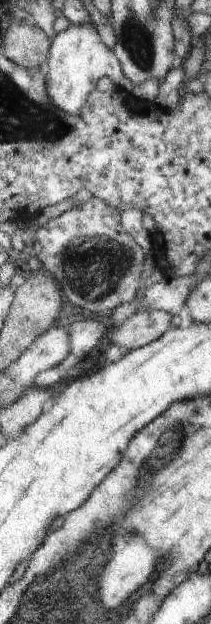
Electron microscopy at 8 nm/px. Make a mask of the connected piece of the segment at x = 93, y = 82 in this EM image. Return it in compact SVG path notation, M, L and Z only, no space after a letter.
M71 24L68 31L62 31L52 42L49 56L49 93L53 103L73 115L79 115L89 102L90 95L98 88L102 79L113 78L120 89L133 93L135 84L126 76L115 49L108 48L92 25Z

